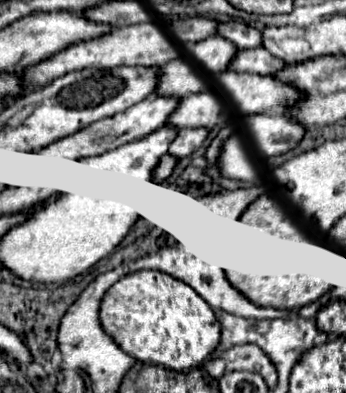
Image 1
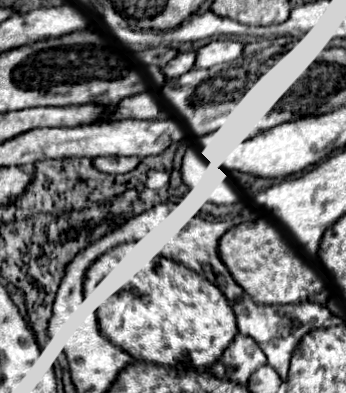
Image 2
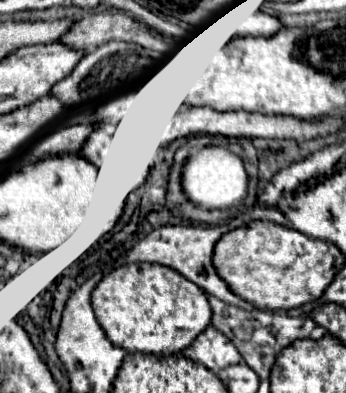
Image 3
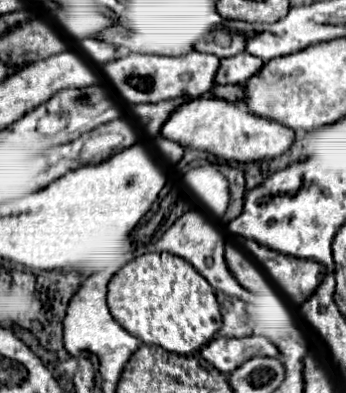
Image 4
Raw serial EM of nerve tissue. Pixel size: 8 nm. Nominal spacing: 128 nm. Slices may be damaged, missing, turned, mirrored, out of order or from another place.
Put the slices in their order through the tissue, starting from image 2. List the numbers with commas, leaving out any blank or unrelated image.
2, 3, 4, 1

